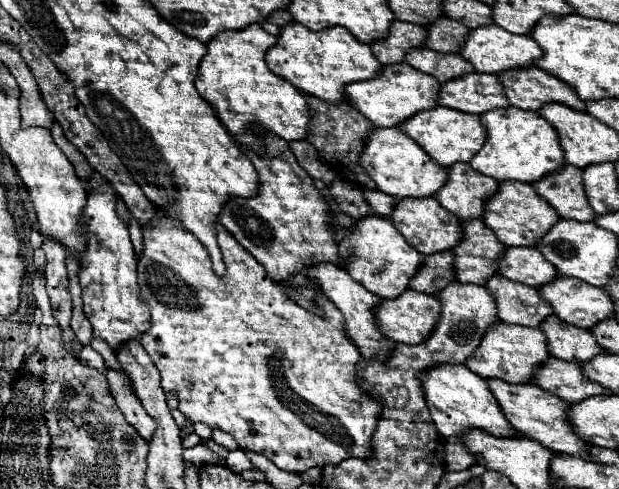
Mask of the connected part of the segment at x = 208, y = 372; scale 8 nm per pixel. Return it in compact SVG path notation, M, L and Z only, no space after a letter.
M154 209L154 221L146 223L142 227L142 237L144 237L144 251L138 257L138 285L140 285L140 299L148 305L150 309L150 329L146 333L142 333L140 343L146 349L146 353L152 357L152 363L156 365L156 369L160 371L160 379L162 379L162 389L174 391L180 399L178 409L192 421L202 421L210 427L228 431L230 435L234 435L234 439L238 441L240 449L252 449L256 453L266 455L276 467L290 471L290 473L304 473L310 467L324 467L326 463L340 463L342 459L348 457L368 457L370 453L370 439L372 439L372 431L376 429L376 421L378 415L382 411L382 403L378 405L376 399L368 397L366 393L362 393L356 387L354 381L354 365L360 361L360 353L358 349L354 349L354 345L350 343L350 339L344 335L342 327L342 313L338 313L338 307L322 293L320 287L314 287L316 291L316 307L324 313L324 315L314 315L304 307L298 307L296 301L292 301L286 293L288 285L284 283L276 283L272 281L264 267L222 227L222 223L216 223L216 239L224 257L224 265L226 265L226 275L216 275L210 263L210 257L204 249L204 245L192 235L186 233L186 229L182 229L182 225L174 225L174 221L166 221L166 217L162 217L162 213L158 213L158 209Z

